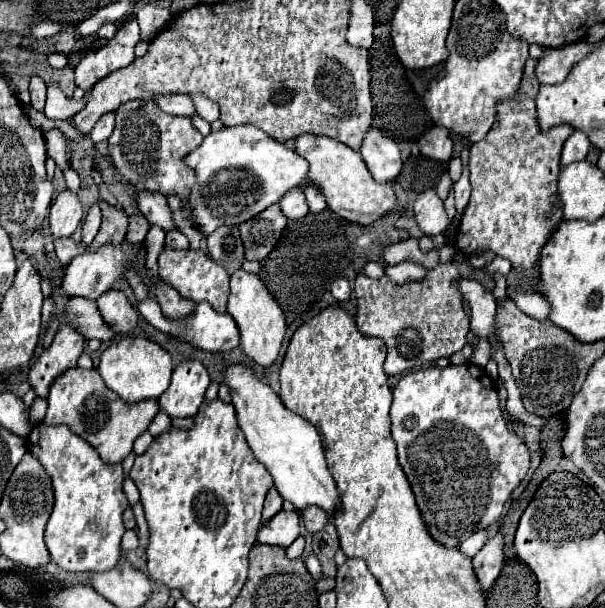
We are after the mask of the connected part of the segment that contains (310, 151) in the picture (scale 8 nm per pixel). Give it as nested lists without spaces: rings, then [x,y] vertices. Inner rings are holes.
[[[303,135],[297,137],[295,151],[309,161],[309,175],[307,183],[319,185],[325,193],[327,207],[337,213],[339,217],[359,223],[359,225],[371,225],[379,221],[381,217],[389,215],[397,207],[397,195],[393,189],[393,183],[375,183],[371,173],[367,171],[365,161],[361,159],[359,151],[347,149],[347,145],[319,135]]]

